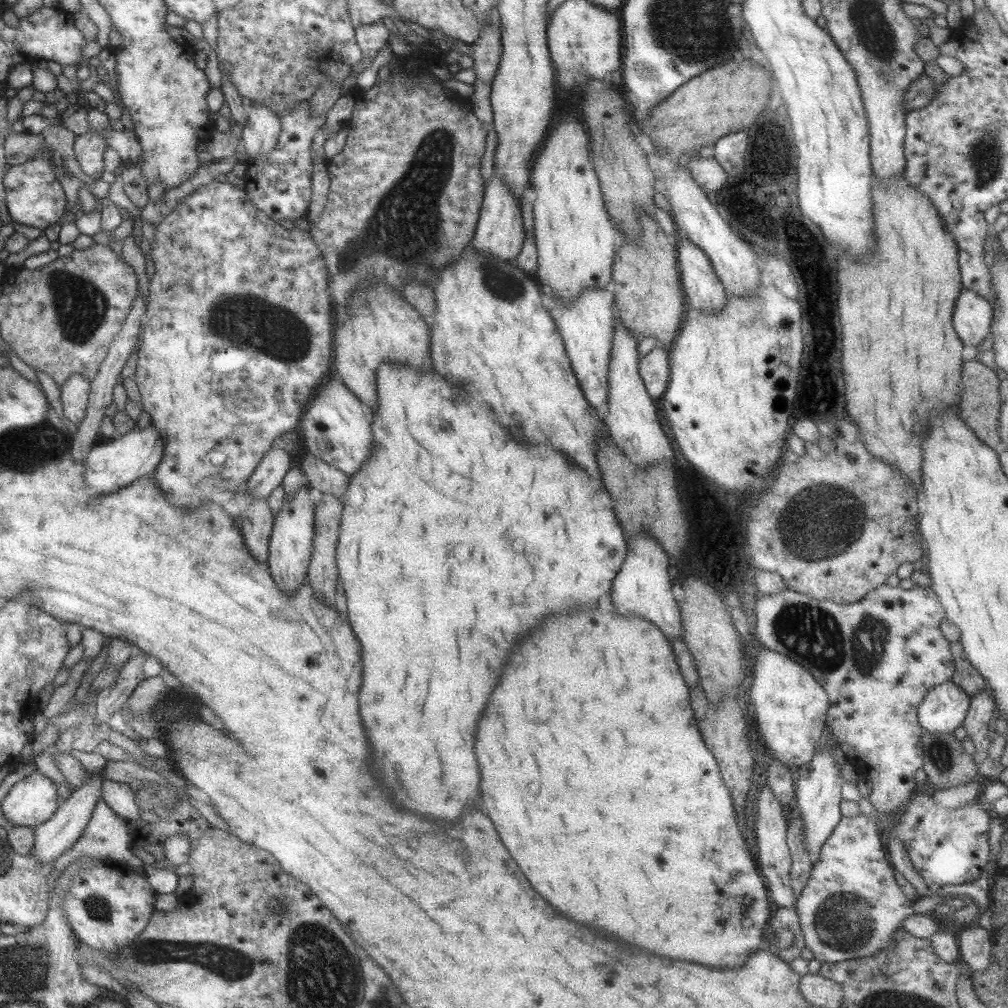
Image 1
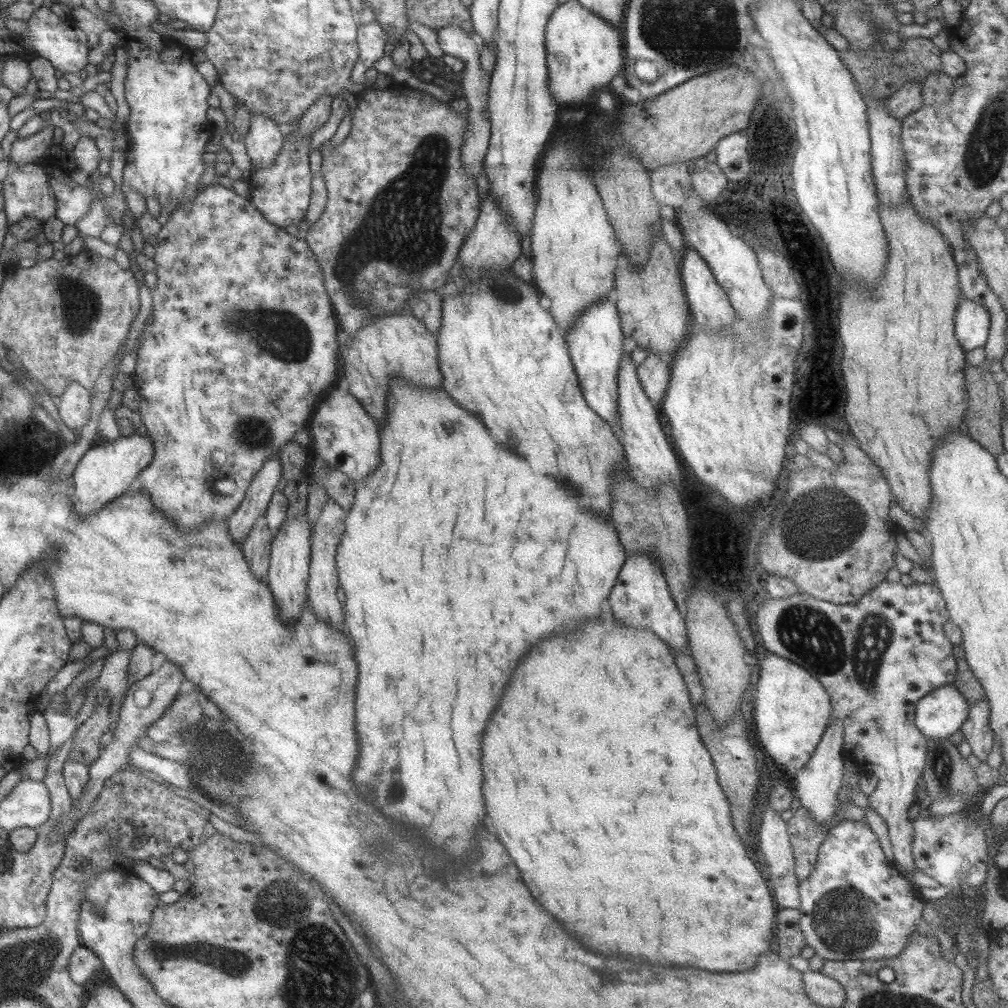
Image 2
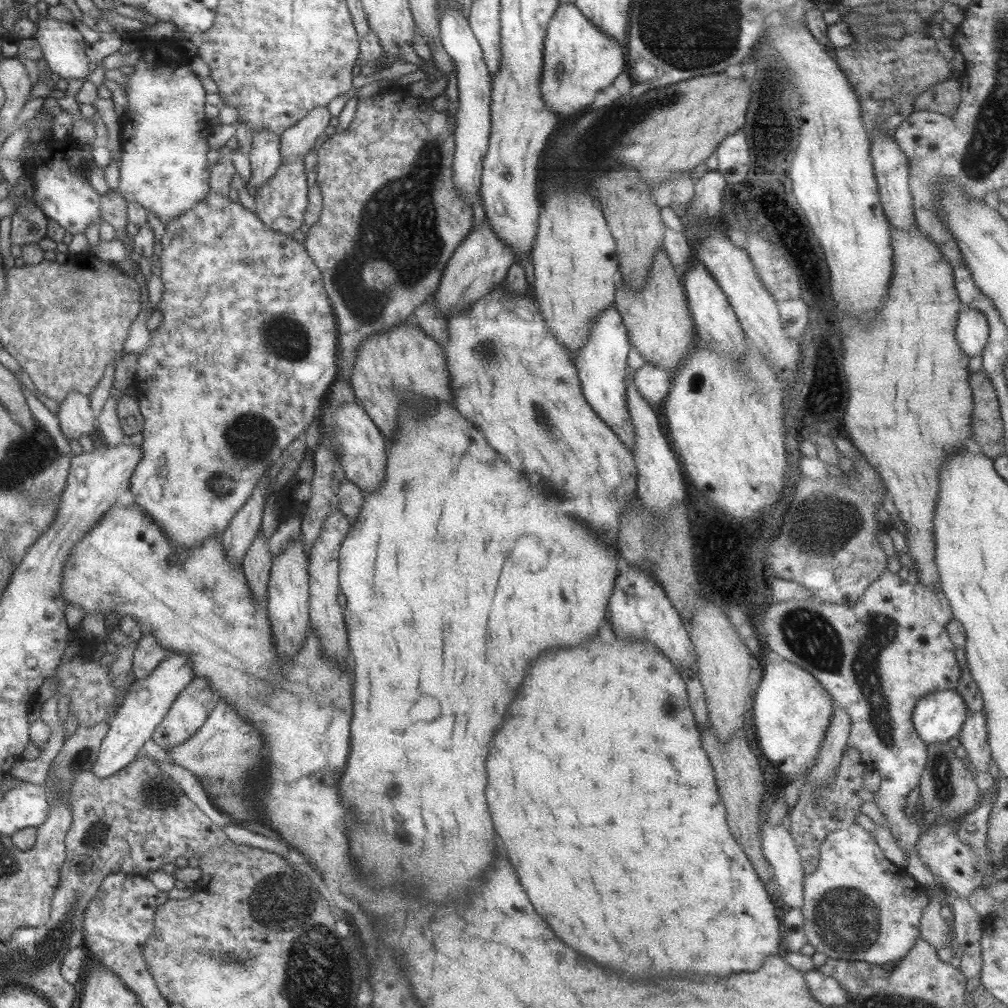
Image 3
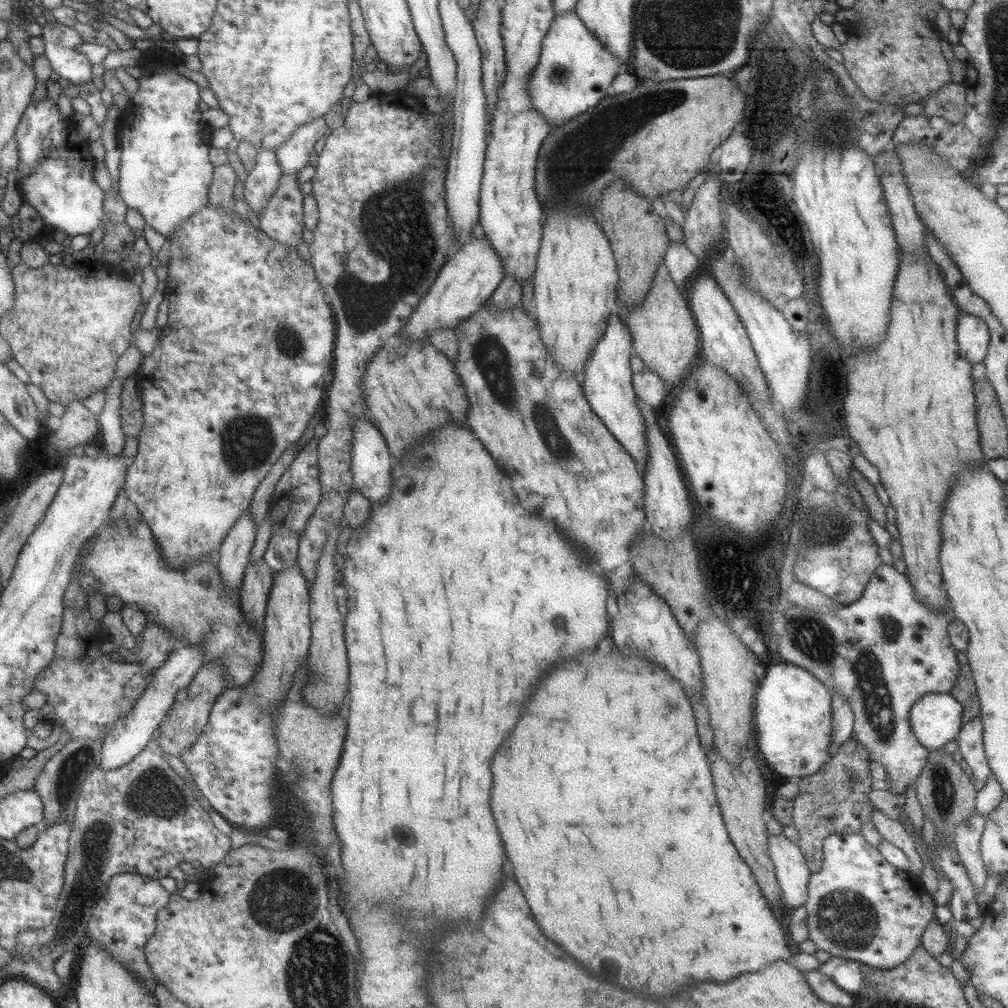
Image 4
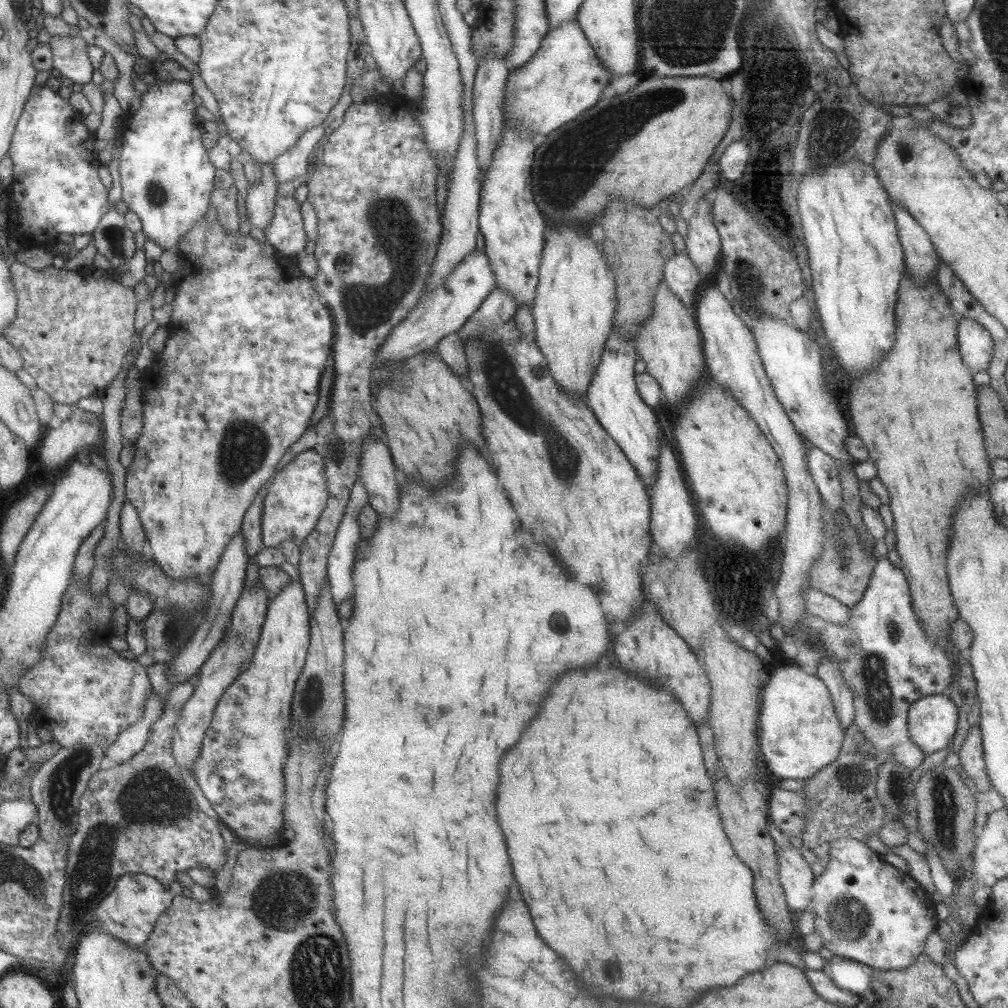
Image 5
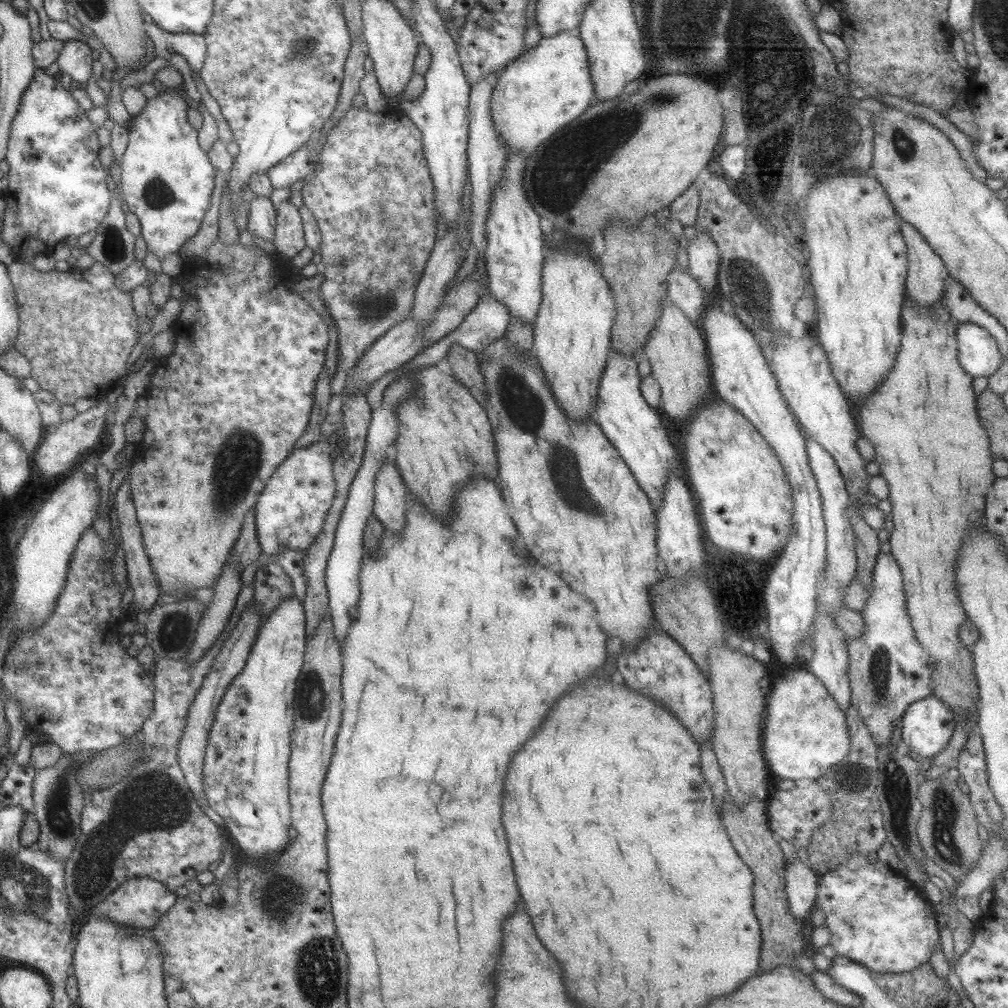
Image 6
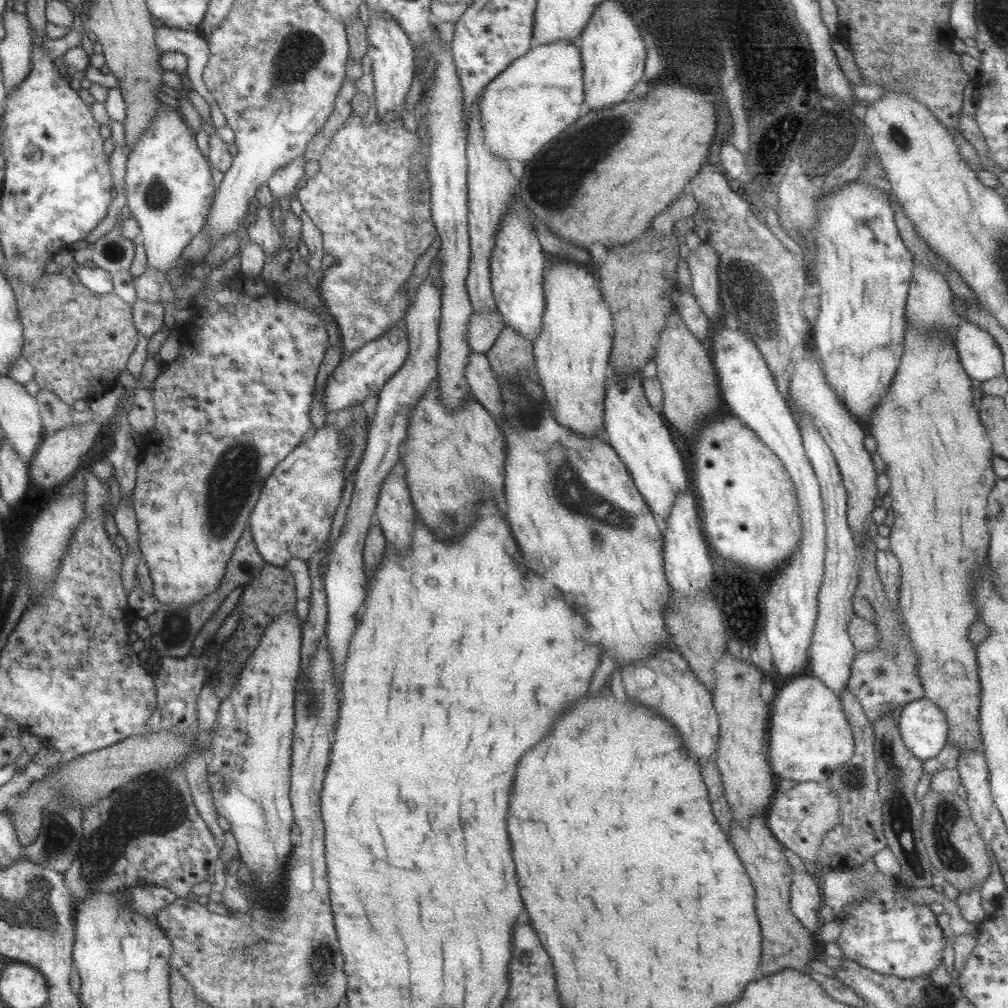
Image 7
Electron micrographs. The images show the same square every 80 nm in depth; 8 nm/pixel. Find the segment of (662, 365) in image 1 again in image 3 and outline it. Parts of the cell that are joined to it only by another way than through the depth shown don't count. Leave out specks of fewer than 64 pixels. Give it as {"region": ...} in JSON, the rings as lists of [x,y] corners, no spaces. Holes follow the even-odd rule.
{"region":[[[650,362],[632,374],[632,381],[641,397],[655,409],[661,406],[672,385],[666,370]]]}

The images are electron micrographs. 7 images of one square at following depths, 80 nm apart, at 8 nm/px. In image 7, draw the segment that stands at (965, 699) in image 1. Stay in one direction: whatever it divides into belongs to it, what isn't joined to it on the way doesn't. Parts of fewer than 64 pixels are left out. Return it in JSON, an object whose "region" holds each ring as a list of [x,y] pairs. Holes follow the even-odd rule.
{"region":[[[928,700],[905,703],[897,722],[906,749],[919,760],[933,758],[947,744],[945,713]]]}

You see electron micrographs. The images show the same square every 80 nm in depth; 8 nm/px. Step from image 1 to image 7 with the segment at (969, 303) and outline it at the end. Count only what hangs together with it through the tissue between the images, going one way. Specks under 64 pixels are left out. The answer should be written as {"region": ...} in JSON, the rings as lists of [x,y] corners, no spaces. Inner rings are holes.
{"region":[[[965,320],[958,325],[953,339],[959,362],[974,384],[995,378],[1003,372],[1001,351],[987,331]]]}

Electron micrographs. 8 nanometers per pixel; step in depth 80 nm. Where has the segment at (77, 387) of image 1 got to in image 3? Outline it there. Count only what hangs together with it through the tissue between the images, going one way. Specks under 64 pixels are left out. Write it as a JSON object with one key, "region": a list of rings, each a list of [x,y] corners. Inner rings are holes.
{"region":[[[70,392],[65,400],[58,403],[59,429],[65,439],[77,440],[80,436],[91,436],[95,431],[95,416],[90,408],[88,394]]]}

